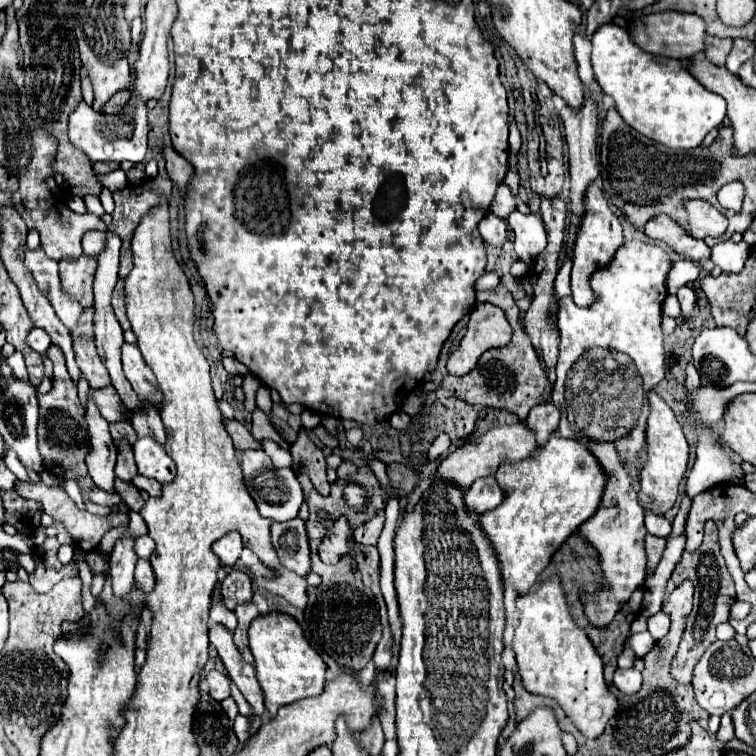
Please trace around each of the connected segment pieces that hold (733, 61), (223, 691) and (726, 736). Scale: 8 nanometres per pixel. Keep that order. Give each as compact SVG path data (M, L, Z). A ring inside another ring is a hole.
M737 38L733 40L732 49L726 60L726 68L733 74L737 74L739 68L753 56L755 45L753 41Z
M211 670L205 678L209 682L209 694L211 694L211 698L215 698L217 702L229 698L229 680L219 670Z
M723 714L721 716L721 726L719 726L719 730L717 730L717 740L719 742L729 742L729 740L733 740L735 736L733 736L733 720L731 720L731 714Z

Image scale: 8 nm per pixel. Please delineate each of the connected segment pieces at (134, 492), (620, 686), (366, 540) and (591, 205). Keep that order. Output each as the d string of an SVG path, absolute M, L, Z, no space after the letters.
M117 480L115 482L115 490L123 498L123 502L129 506L129 510L141 512L141 508L143 508L145 502L143 502L143 498L139 496L139 490L133 484L123 484L121 480Z
M635 668L617 670L613 676L613 686L623 694L635 694L641 690L641 672Z
M379 512L371 522L363 524L355 530L355 540L363 546L375 546L381 530L383 530L383 514Z
M593 182L585 194L585 216L577 234L577 242L573 248L573 270L571 270L571 290L573 290L573 300L577 306L581 308L589 308L595 304L597 296L589 286L589 278L595 270L599 268L607 268L613 258L615 252L623 246L623 230L621 230L621 222L615 216L615 212L611 210L609 202L603 196L603 190L597 186L597 182Z

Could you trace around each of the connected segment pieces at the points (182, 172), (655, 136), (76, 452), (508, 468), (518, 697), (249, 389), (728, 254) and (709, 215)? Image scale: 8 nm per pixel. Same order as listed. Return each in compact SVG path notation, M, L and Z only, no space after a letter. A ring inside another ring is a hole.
M163 146L163 156L165 156L165 162L167 162L167 172L169 172L171 180L179 186L181 194L185 196L187 184L189 184L189 180L193 176L191 164L181 154L177 154L173 146Z
M603 24L593 34L591 44L595 80L605 94L613 96L621 118L643 136L673 150L691 150L703 142L709 130L723 124L725 100L707 92L679 60L643 52L617 24Z
M51 344L45 352L45 356L53 362L55 366L55 380L53 388L47 394L41 394L39 400L39 428L37 428L37 438L39 438L39 452L45 458L47 472L63 478L63 480L75 480L79 476L87 474L87 466L83 464L87 456L87 424L85 424L85 410L81 408L81 402L77 398L77 386L71 380L65 358L59 346Z
M557 432L535 460L499 466L495 480L505 490L503 502L479 516L479 526L495 548L503 586L513 586L517 594L529 592L537 576L549 564L555 550L595 514L607 476L595 456L577 440L561 438Z
M515 674L513 690L515 690L515 714L517 714L517 722L521 722L527 714L531 714L537 706L545 706L547 704L551 708L551 704L553 704L553 700L547 700L543 696L535 696L535 694L525 692L519 674Z
M245 376L243 380L243 392L245 392L245 408L247 412L255 410L255 392L259 388L259 380L253 376Z
M733 240L719 242L719 244L715 244L711 248L711 260L723 272L740 272L743 269L745 260L747 260L747 256L749 256L749 246L743 240L739 244L735 244Z
M687 200L683 204L687 208L687 224L689 232L695 238L705 236L721 236L727 230L727 218L717 208L709 206L703 200Z

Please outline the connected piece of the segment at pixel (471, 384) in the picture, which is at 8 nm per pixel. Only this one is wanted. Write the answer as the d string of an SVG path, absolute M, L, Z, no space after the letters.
M501 284L495 290L483 290L477 292L477 300L479 302L491 302L495 306L501 306L507 312L507 320L513 328L513 338L507 346L503 348L493 348L487 350L477 366L463 378L457 376L447 376L443 380L443 388L451 390L457 398L469 402L469 404L483 404L483 406L493 406L493 408L501 408L501 410L509 410L515 412L519 418L527 416L527 412L537 406L543 398L547 400L551 396L551 384L541 368L541 360L537 358L535 348L531 346L529 336L523 330L523 324L519 320L519 308L511 296L511 292Z

